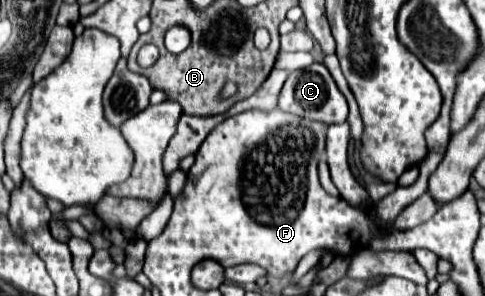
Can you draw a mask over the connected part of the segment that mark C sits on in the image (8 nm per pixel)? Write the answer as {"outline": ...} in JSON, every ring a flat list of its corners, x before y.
{"outline":[[317,62,305,70,295,70,289,74,289,78,281,90,281,96,279,96,279,108,285,112,291,112,291,114,297,114,301,118,319,120,325,124,339,124,339,122,347,120,345,96,339,92,329,70]]}

